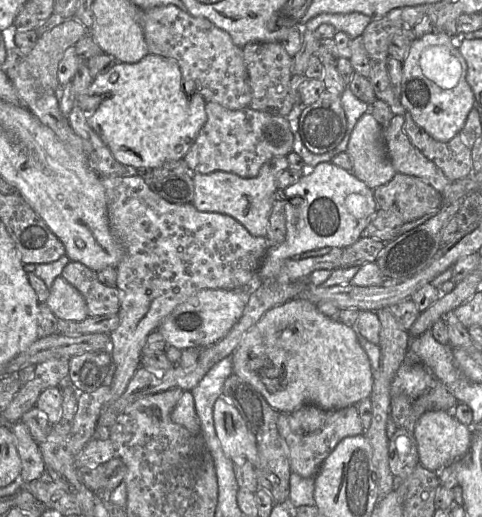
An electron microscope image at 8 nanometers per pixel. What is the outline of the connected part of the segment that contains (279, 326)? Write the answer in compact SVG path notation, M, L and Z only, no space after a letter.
M294 298L268 310L241 339L232 353L233 373L252 385L278 412L292 413L305 405L340 410L370 397L373 374L370 360L359 343L355 328L322 314L306 299Z

